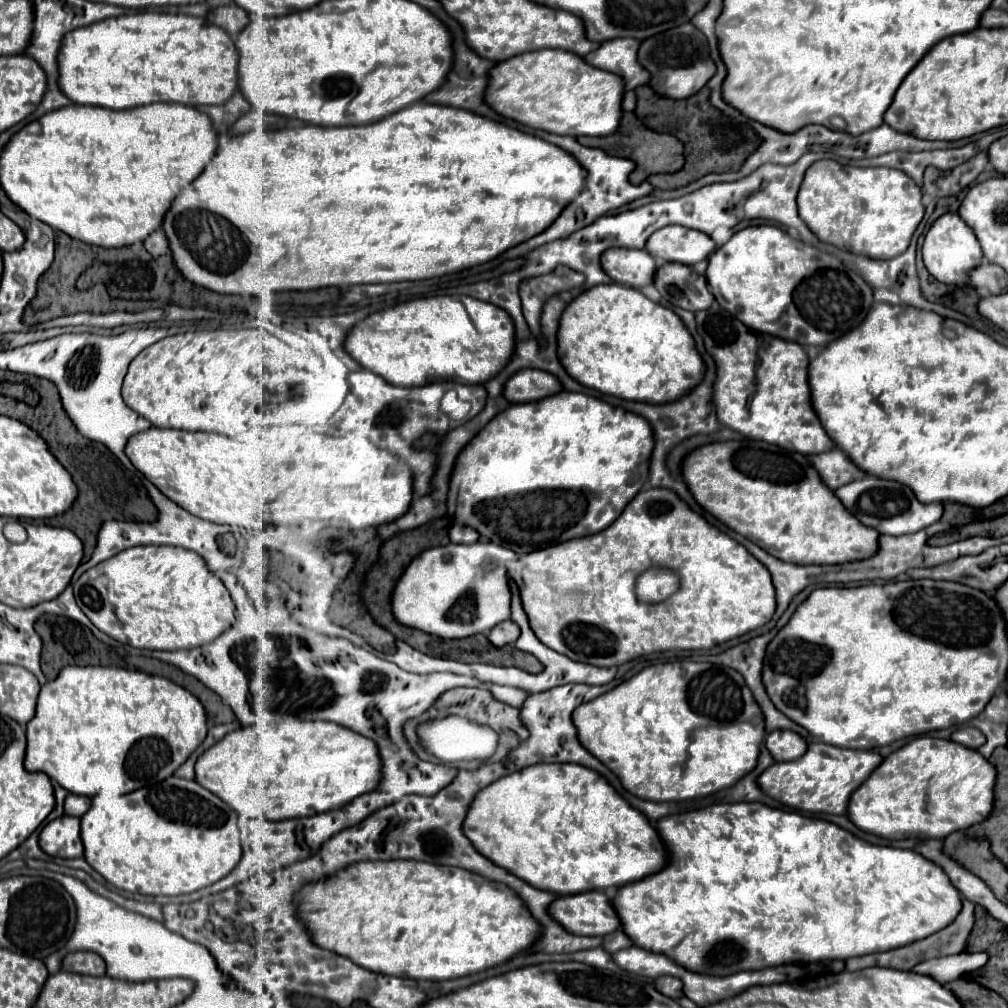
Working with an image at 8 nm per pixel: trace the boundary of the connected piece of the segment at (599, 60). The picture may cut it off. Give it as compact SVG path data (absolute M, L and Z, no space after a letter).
M632 37L604 41L600 49L596 49L594 53L588 53L584 59L598 69L624 77L626 89L634 91L638 87L650 85L650 73L642 69L638 61L638 47L640 47L640 41Z

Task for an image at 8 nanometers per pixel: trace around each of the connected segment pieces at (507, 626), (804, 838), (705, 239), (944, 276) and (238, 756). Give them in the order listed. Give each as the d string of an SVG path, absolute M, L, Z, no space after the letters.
M508 619L508 621L498 623L498 625L490 631L488 639L490 639L490 643L492 643L492 645L502 647L502 645L514 643L514 641L518 639L518 635L520 635L520 627L518 627L514 621L510 621L510 619Z
M716 803L696 811L668 815L656 823L656 829L670 853L668 867L634 885L624 885L622 889L618 889L614 897L614 905L618 905L618 913L622 913L622 919L626 921L624 931L628 933L628 937L632 937L634 945L640 945L642 949L654 953L670 955L670 959L696 973L730 975L738 971L754 971L754 969L786 965L786 963L846 961L850 957L882 953L926 939L928 935L950 925L962 911L960 891L950 883L944 869L938 867L934 861L928 861L926 857L918 857L918 853L910 849L894 849L894 847L864 843L834 823L822 819L808 819L794 811L772 809L764 803Z
M668 225L666 229L650 235L646 251L662 261L676 261L692 267L698 261L708 259L716 251L716 243L706 233L698 233L680 225Z
M946 213L936 219L930 227L926 241L922 245L922 259L928 273L946 285L964 285L968 273L982 263L982 249L972 229L958 217L958 213Z
M286 719L270 725L250 725L228 733L212 745L196 761L196 781L222 797L240 817L264 817L268 821L314 817L332 809L340 809L356 797L378 789L382 781L382 761L378 747L342 725L326 721Z

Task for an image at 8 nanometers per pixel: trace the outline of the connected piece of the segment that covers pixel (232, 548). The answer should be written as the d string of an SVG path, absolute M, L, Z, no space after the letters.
M224 535L224 537L220 537L218 539L218 545L222 545L222 551L224 553L230 553L230 555L240 553L238 551L238 539L236 539L236 535Z

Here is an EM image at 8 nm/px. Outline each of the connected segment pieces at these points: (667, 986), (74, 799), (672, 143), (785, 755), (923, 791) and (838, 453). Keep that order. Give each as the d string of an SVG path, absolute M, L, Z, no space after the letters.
M660 977L660 979L656 979L656 985L658 985L658 991L666 993L668 997L680 999L684 995L682 993L682 981L678 981L676 977Z
M70 793L70 795L66 797L64 811L66 811L66 815L82 817L82 815L86 813L86 809L90 809L90 805L92 805L92 799L90 799L90 797L82 797L82 795Z
M624 113L622 125L614 135L610 135L610 137L580 137L578 141L582 145L600 147L608 153L616 153L616 155L632 159L636 163L636 169L632 171L630 181L636 185L640 185L642 181L646 181L650 175L656 175L656 173L676 173L684 165L684 143L670 133L656 133L656 131L648 129L634 113Z
M776 729L776 731L768 733L766 747L768 747L768 751L772 753L772 757L776 761L792 761L792 759L798 759L806 753L808 743L796 731Z
M916 737L908 741L902 749L890 753L882 761L882 765L870 775L870 781L864 781L864 785L852 793L848 817L862 831L880 835L884 839L944 839L954 831L964 831L976 823L982 823L992 813L996 777L998 771L994 769L994 765L988 759L984 759L978 751L954 741Z
M834 447L832 451L820 453L820 455L812 455L810 461L814 461L814 467L818 469L820 477L826 481L826 485L832 491L840 489L842 485L846 485L850 481L866 477L866 473L860 467L856 467L850 461L850 457L838 447Z

